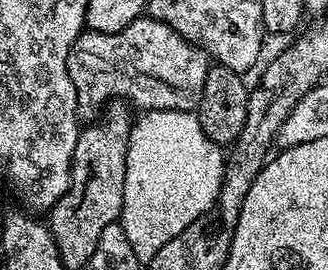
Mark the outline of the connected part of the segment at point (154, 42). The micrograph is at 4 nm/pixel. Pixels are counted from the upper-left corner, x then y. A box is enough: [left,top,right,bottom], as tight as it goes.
[70,18,212,120]

